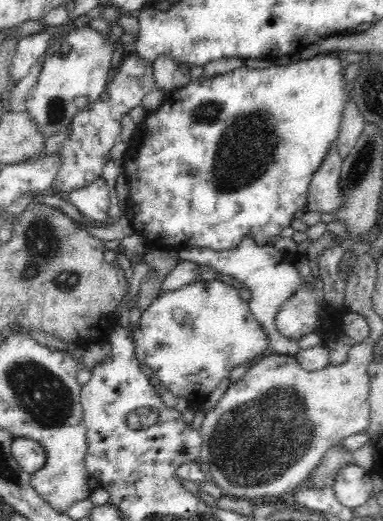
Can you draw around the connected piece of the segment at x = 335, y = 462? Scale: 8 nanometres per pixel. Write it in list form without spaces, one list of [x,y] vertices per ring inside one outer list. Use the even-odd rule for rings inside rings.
[[[338,445],[331,447],[311,471],[312,486],[314,488],[334,487],[338,471],[346,467],[353,467],[352,452]]]

